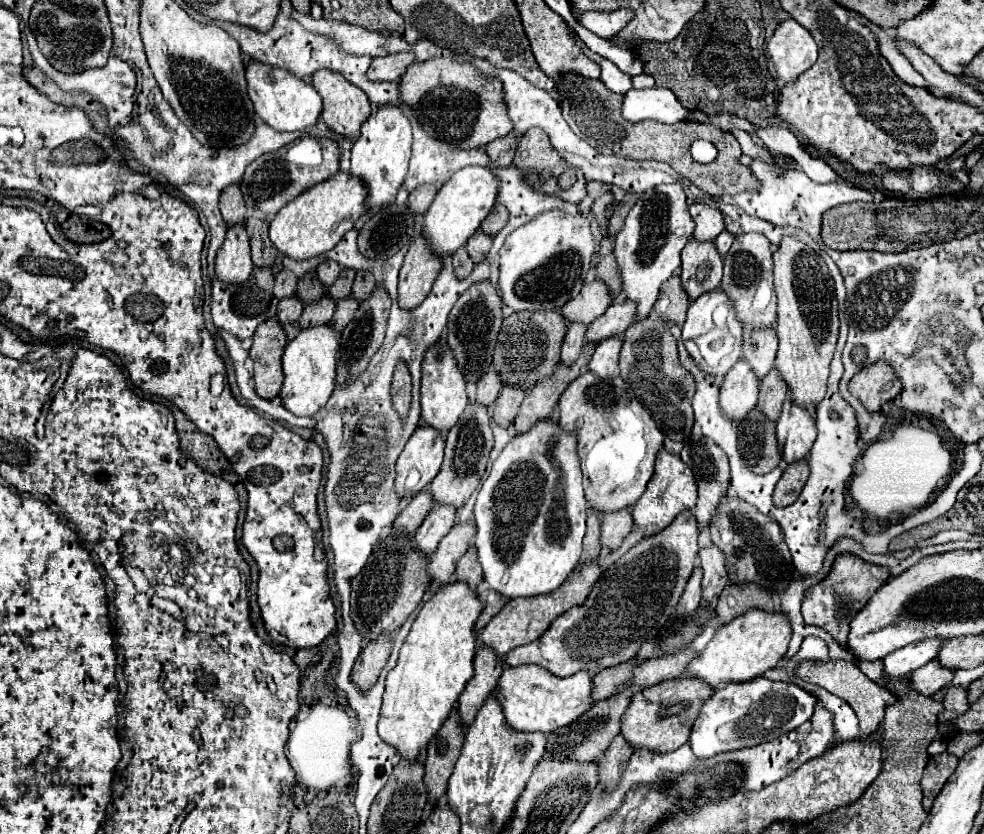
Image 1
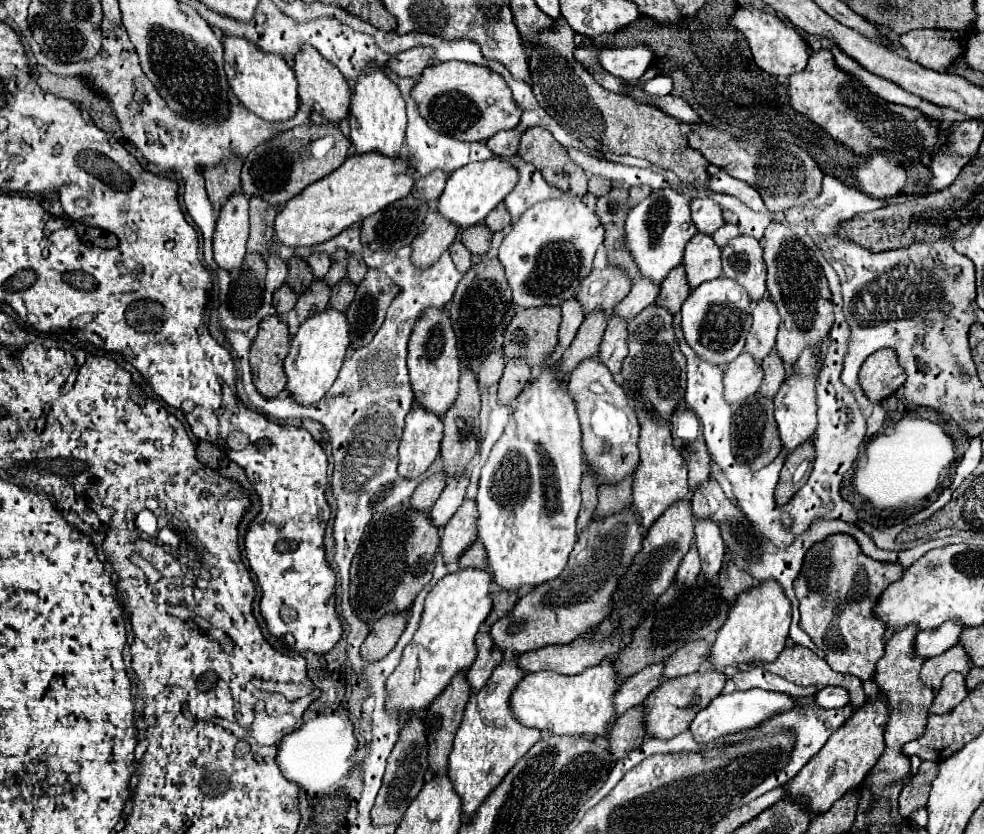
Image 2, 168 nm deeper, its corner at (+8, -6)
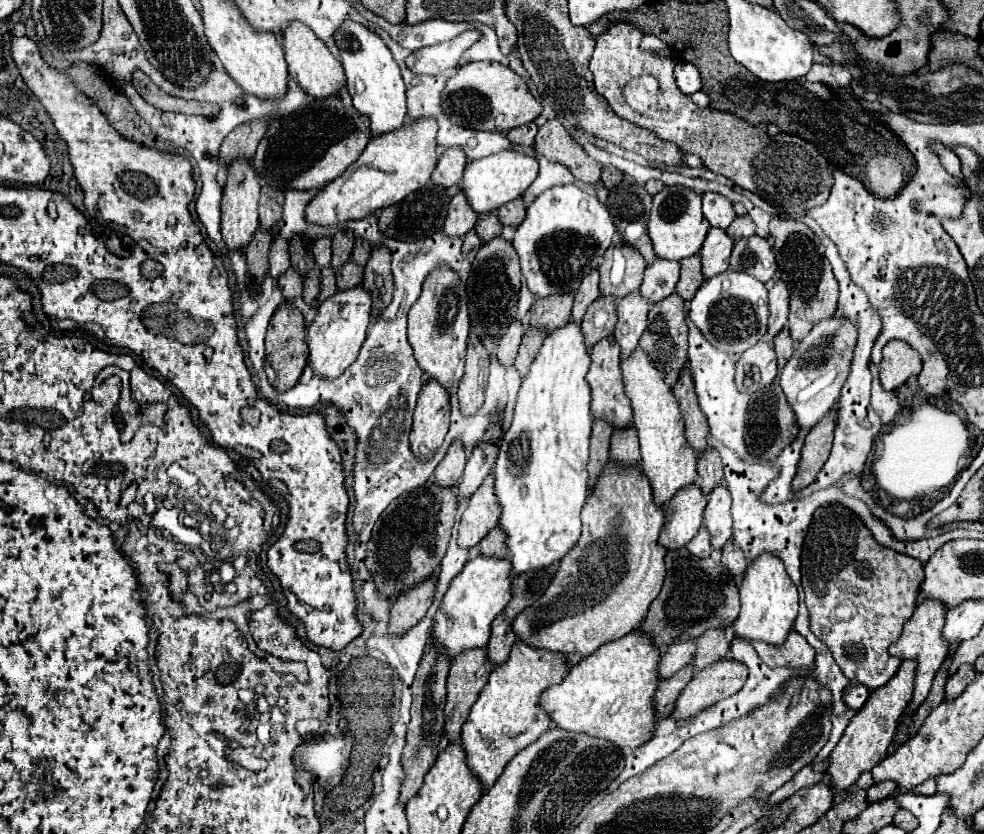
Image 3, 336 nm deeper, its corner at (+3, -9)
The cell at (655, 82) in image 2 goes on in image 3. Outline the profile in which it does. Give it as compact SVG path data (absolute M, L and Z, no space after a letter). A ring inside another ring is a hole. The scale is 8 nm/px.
M675 63L675 79L677 79L677 87L687 95L697 93L703 87L699 69L693 63Z

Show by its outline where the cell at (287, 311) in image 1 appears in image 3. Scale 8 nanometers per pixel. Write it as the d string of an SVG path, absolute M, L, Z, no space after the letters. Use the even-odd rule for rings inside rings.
M289 267L287 273L283 273L283 275L277 279L277 285L281 287L283 297L285 297L287 301L299 297L301 291L303 291L303 279L301 279L301 275L297 273L297 269L293 269L293 267Z

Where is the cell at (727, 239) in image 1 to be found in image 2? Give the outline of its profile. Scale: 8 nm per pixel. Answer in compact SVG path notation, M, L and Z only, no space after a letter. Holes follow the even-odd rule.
M724 224L712 238L714 238L714 242L716 242L716 246L720 246L720 248L724 248L732 238L736 238L740 234L740 230L738 230L738 226L734 226L734 224Z

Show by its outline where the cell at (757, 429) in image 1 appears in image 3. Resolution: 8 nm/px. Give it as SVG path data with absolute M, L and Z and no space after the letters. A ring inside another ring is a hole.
M773 381L771 385L767 385L751 395L745 443L753 457L763 459L763 461L773 461L787 445L791 445L795 441L797 435L799 435L799 423L797 423L795 411L787 403L787 397L781 391L781 385L777 381Z

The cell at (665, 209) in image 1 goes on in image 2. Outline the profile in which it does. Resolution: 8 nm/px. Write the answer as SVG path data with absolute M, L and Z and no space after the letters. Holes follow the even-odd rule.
M664 188L652 192L646 200L634 206L624 224L624 248L634 258L642 278L660 284L672 268L682 262L686 242L696 234L690 220L690 202L676 190Z

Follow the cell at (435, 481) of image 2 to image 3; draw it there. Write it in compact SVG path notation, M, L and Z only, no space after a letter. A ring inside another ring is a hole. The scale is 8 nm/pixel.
M457 439L451 443L447 455L443 457L443 461L435 469L435 483L445 485L445 487L459 483L459 477L465 469L465 463L467 463L467 455L465 455L463 443Z

